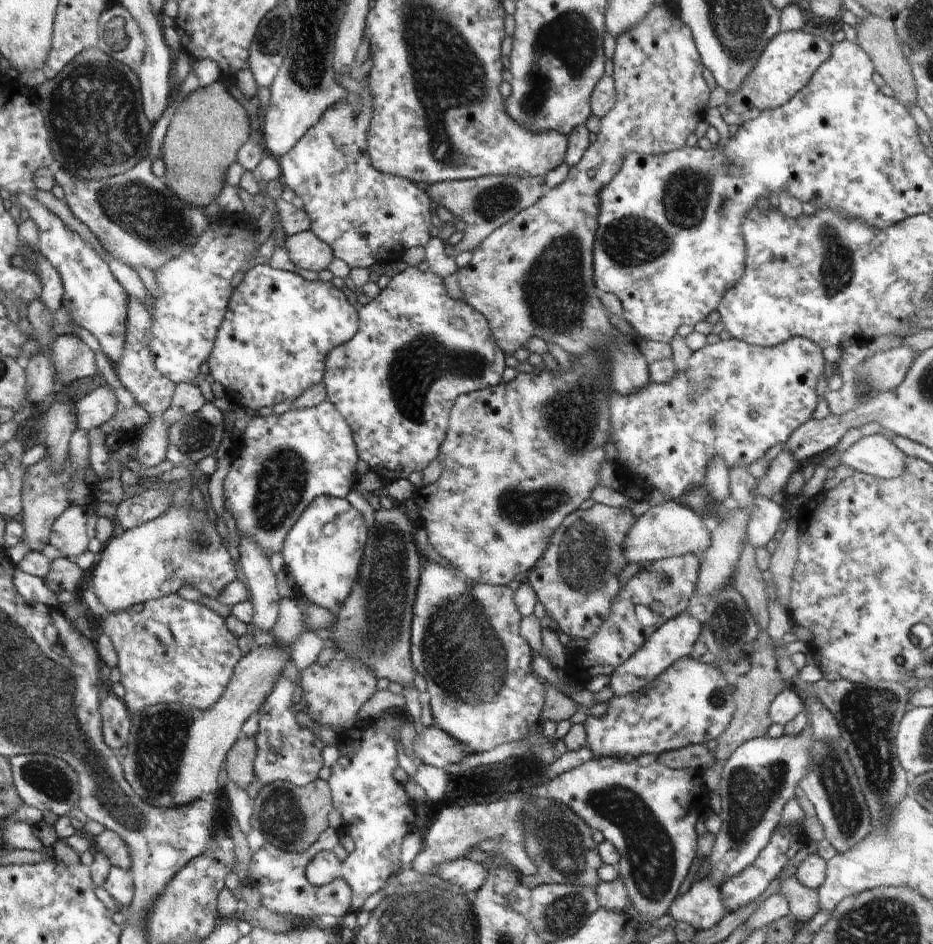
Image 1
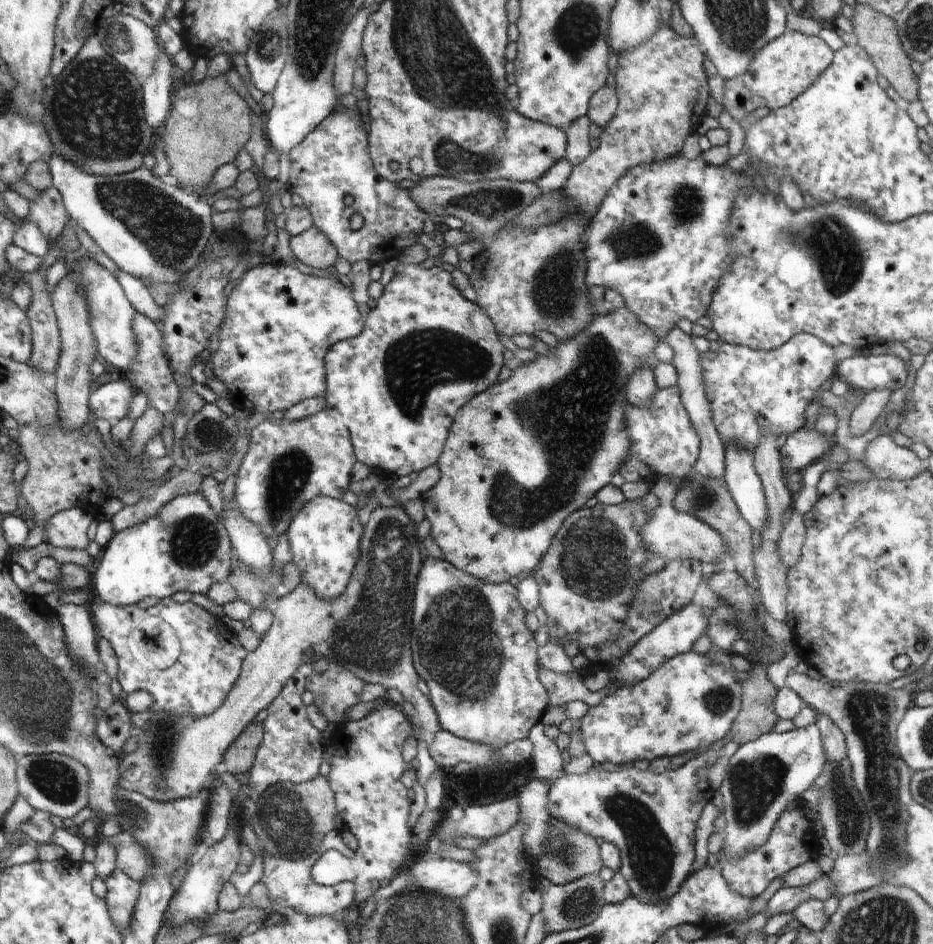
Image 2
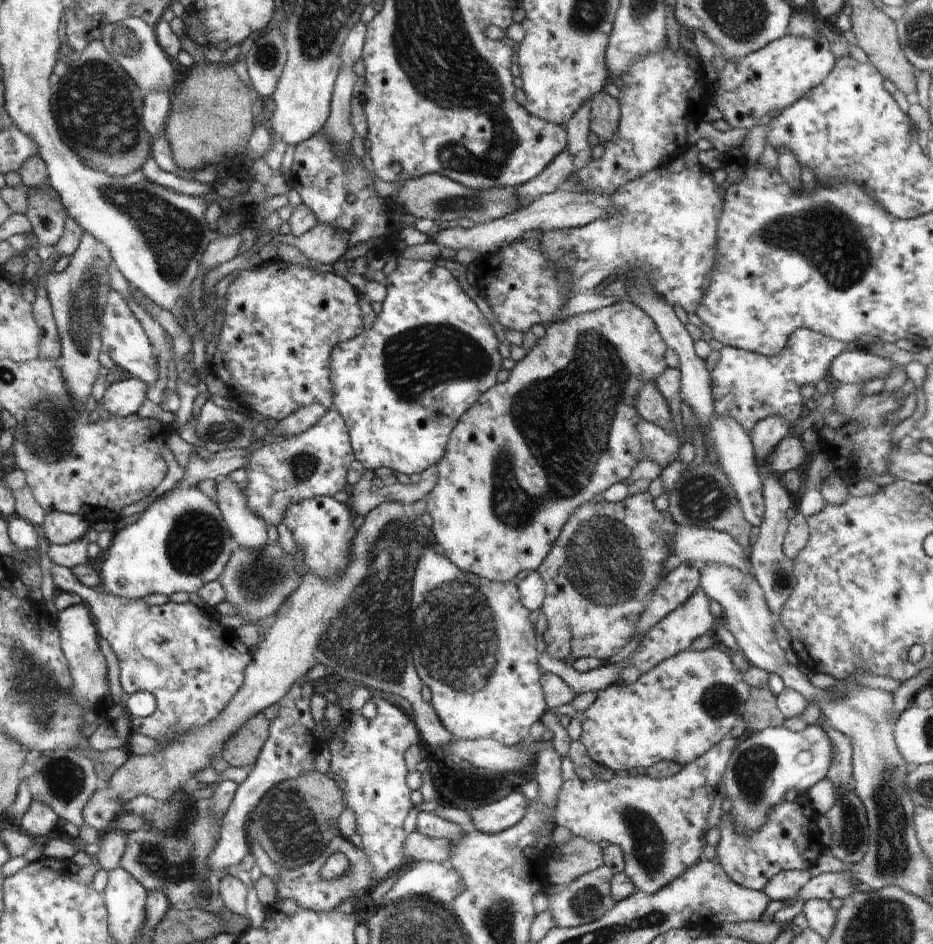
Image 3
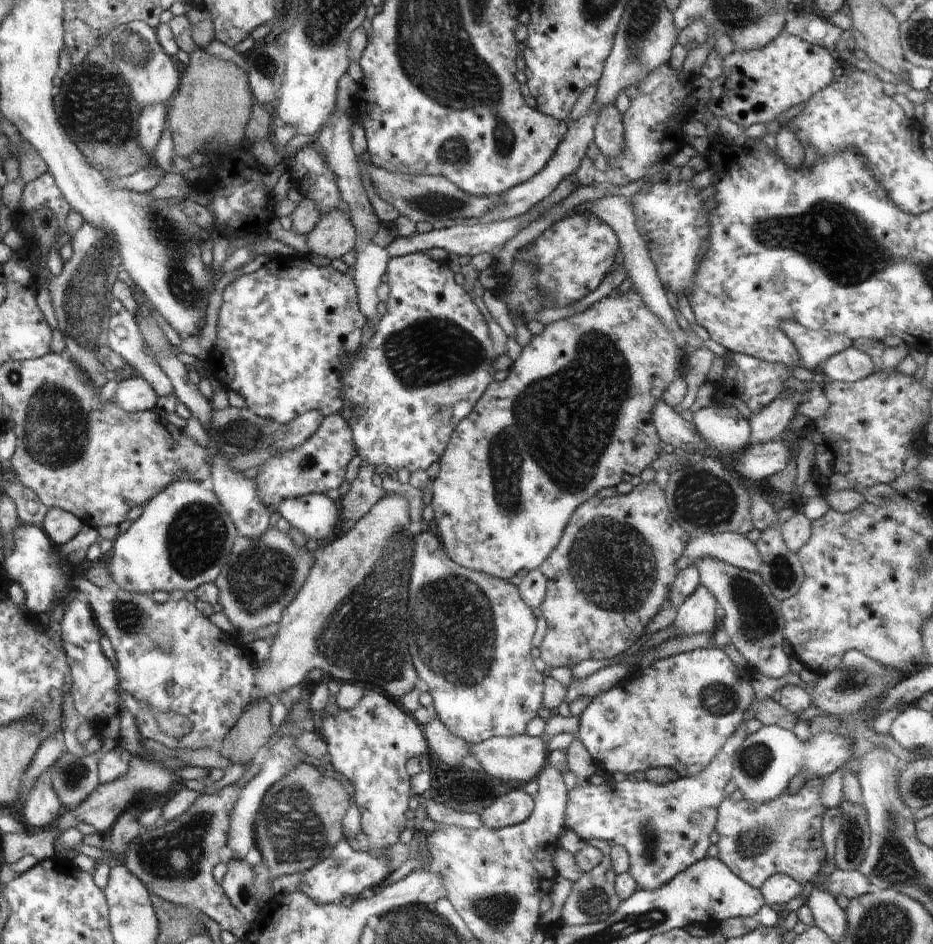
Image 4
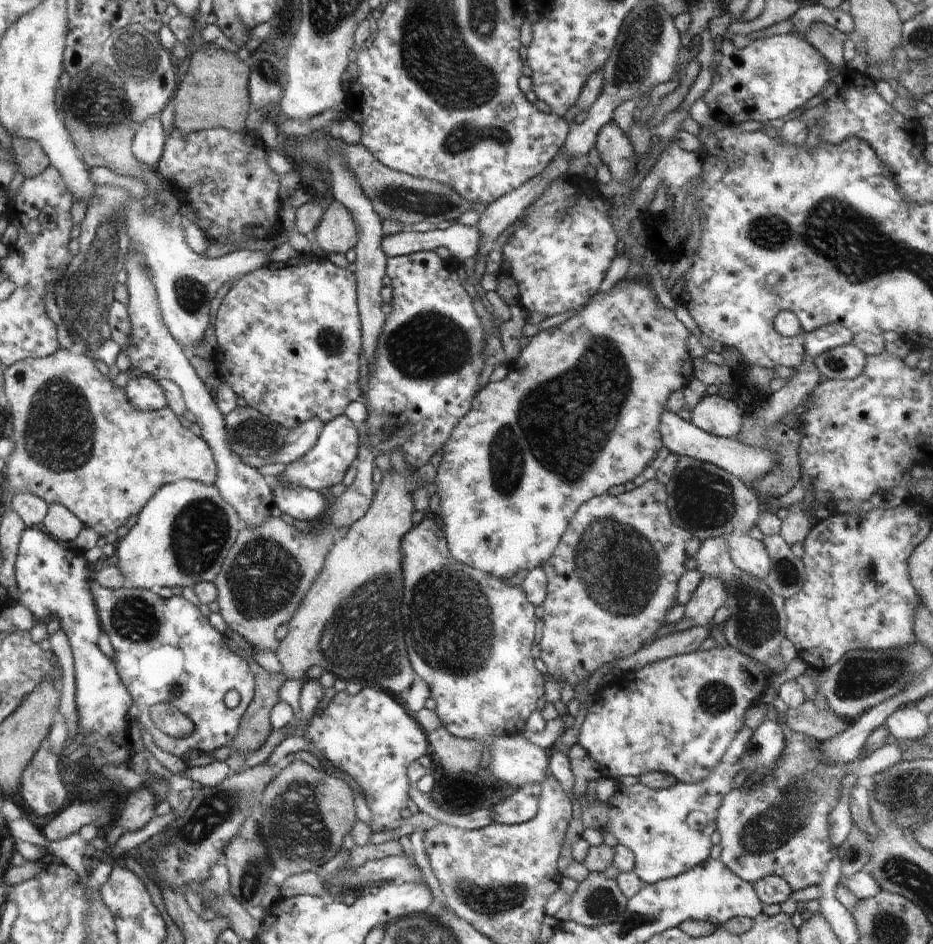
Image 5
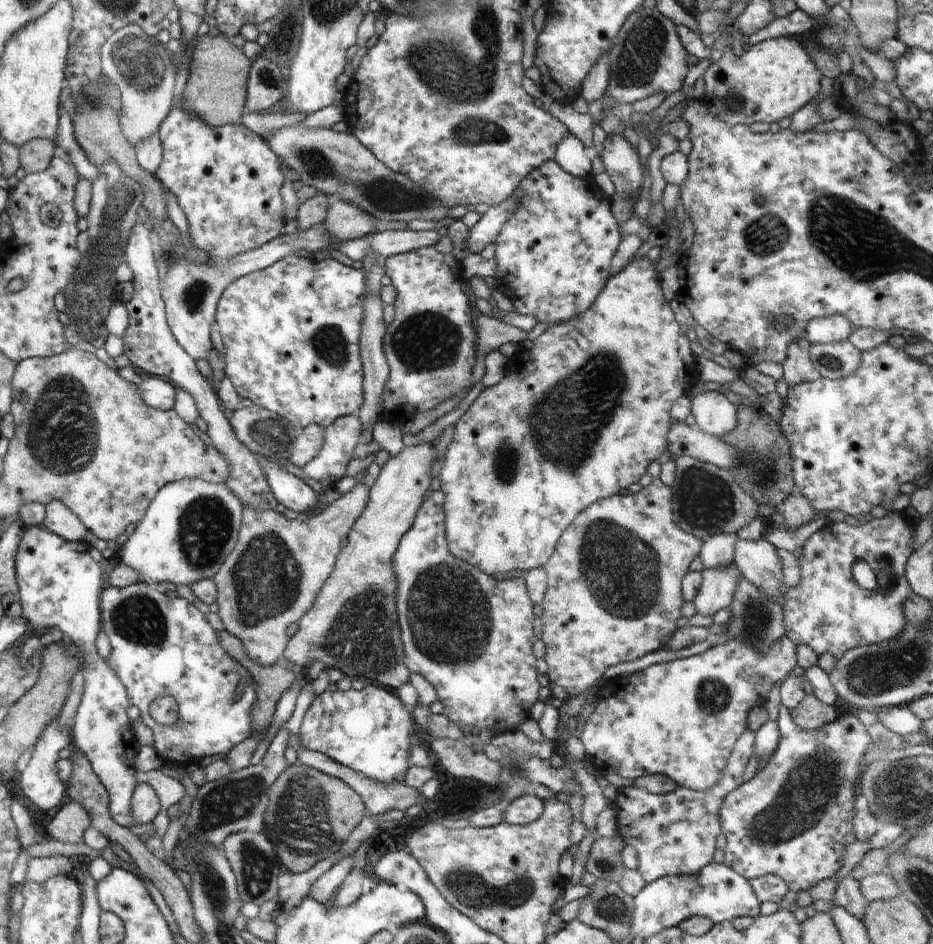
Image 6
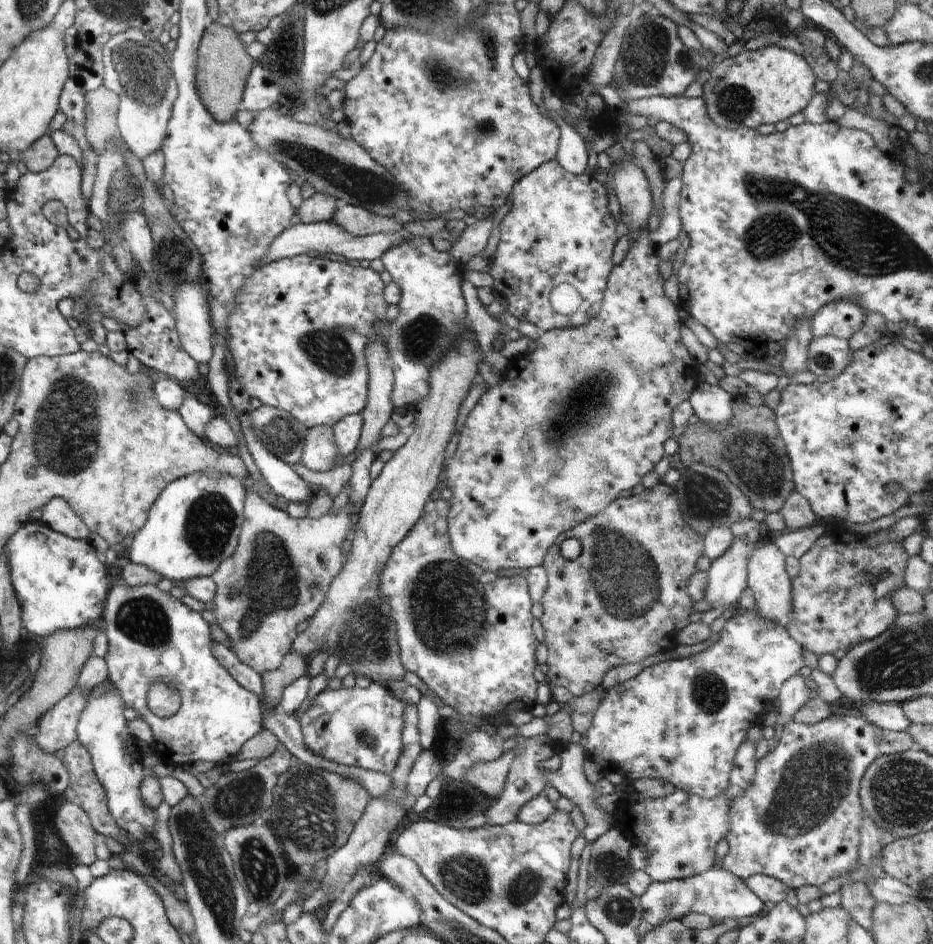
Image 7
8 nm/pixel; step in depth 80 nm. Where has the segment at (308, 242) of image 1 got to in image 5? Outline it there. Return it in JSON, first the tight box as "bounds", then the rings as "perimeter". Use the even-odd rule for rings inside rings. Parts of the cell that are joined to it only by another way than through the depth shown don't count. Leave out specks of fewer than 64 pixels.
{"bounds":[314,200,358,254],"perimeter":[[[335,200],[323,212],[314,236],[316,247],[322,248],[327,254],[331,252],[344,254],[358,242],[357,222],[344,205]]]}

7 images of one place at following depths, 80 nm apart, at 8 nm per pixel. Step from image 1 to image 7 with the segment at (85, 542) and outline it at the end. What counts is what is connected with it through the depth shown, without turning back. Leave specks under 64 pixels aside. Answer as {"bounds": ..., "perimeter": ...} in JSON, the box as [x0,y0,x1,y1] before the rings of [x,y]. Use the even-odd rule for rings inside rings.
{"bounds":[41,498,90,539],"perimeter":[[[53,498],[41,509],[41,520],[59,533],[73,539],[88,539],[90,531],[86,523],[70,508],[64,498]]]}

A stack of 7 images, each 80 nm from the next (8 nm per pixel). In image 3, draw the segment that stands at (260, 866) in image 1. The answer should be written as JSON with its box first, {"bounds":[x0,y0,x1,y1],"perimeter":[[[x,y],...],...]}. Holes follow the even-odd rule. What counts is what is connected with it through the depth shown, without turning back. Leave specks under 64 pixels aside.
{"bounds":[274,835,373,911],"perimeter":[[[342,835],[334,837],[328,845],[328,851],[322,852],[310,864],[295,869],[278,869],[281,882],[279,884],[274,883],[278,894],[277,898],[294,899],[300,906],[313,911],[327,911],[332,910],[334,907],[338,908],[342,902],[348,900],[348,898],[352,899],[360,890],[368,890],[373,880],[373,868],[364,851],[350,843],[349,839]],[[336,852],[342,852],[342,854],[346,855],[349,860],[348,870],[331,880],[324,880],[320,875],[322,865],[330,854]]]}

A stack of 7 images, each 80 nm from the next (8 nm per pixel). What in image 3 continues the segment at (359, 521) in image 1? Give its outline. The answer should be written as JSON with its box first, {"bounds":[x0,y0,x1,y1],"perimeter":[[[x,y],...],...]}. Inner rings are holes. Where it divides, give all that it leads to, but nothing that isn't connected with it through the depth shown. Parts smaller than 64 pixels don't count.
{"bounds":[283,496,356,581],"perimeter":[[[319,496],[290,505],[290,514],[283,522],[292,533],[294,542],[302,547],[305,568],[311,573],[324,577],[327,581],[339,577],[347,563],[349,542],[356,532],[351,525],[354,515],[346,503],[336,501],[334,497]]]}

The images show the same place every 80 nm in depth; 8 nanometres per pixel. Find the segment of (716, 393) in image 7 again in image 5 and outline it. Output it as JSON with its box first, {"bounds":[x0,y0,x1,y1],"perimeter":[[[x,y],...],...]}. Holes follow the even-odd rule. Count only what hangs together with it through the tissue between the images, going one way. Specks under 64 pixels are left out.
{"bounds":[692,395,743,437],"perimeter":[[[720,395],[702,397],[693,409],[692,423],[700,430],[718,435],[719,437],[735,437],[743,429],[743,408],[739,407],[736,399],[725,399]]]}

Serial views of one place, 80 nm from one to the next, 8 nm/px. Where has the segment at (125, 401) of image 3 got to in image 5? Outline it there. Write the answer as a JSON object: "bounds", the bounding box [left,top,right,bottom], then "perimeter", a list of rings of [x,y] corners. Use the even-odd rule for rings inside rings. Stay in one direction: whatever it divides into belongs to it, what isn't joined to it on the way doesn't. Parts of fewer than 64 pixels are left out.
{"bounds":[125,377,167,411],"perimeter":[[[132,377],[125,389],[131,403],[140,410],[157,411],[167,405],[163,386],[152,377]]]}

